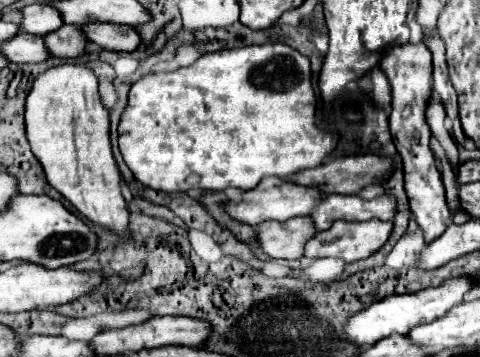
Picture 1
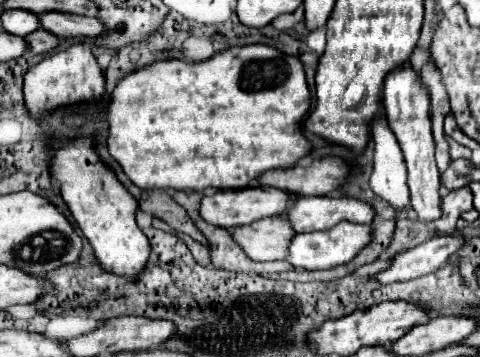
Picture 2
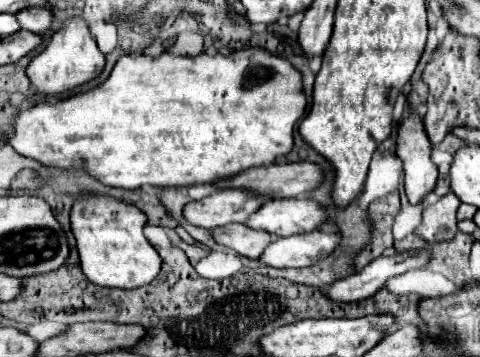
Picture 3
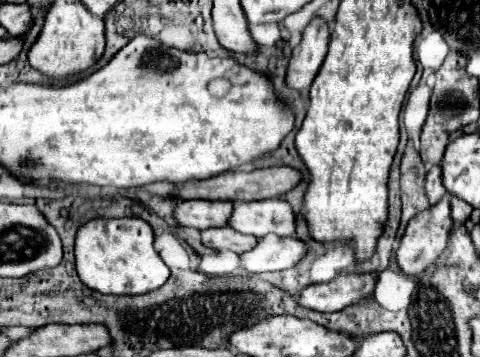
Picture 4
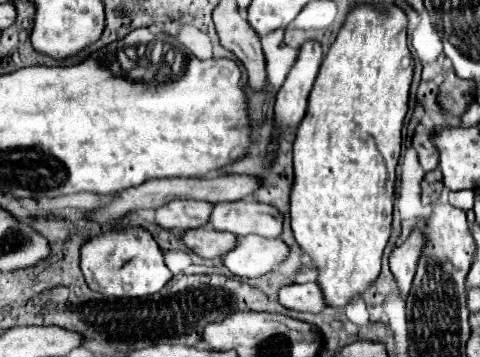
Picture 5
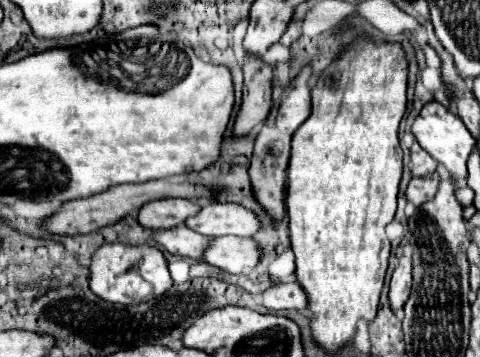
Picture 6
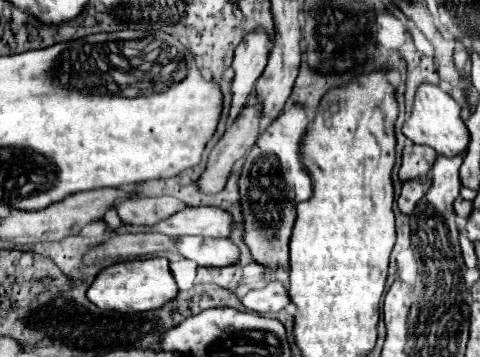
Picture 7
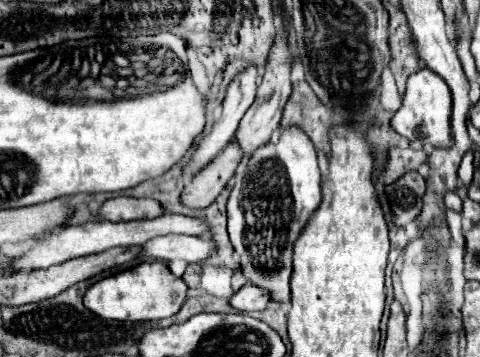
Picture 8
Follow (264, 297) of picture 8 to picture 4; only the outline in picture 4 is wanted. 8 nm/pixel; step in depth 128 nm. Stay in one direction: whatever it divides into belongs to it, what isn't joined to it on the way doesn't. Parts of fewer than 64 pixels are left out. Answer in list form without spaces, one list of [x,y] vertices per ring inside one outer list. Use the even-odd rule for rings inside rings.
[[[340,274],[330,282],[310,284],[300,294],[296,294],[296,302],[308,310],[318,312],[338,312],[350,306],[354,300],[368,296],[374,290],[376,278],[372,274],[366,276],[350,276]]]

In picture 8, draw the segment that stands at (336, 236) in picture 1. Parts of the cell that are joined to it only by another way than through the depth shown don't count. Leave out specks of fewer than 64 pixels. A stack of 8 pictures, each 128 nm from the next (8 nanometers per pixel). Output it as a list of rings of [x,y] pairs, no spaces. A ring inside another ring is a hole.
[[[156,236],[142,244],[140,258],[152,260],[186,260],[186,262],[200,262],[214,252],[214,242],[200,238],[200,236]]]

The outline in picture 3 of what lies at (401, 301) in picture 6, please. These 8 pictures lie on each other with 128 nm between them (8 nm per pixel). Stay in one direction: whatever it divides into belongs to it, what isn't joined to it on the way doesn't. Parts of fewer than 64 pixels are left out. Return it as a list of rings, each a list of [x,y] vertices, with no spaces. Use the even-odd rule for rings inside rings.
[[[448,192],[434,206],[424,208],[422,224],[414,230],[414,234],[426,242],[452,240],[452,236],[458,232],[458,226],[456,226],[458,206],[460,206],[460,200],[452,192]]]

